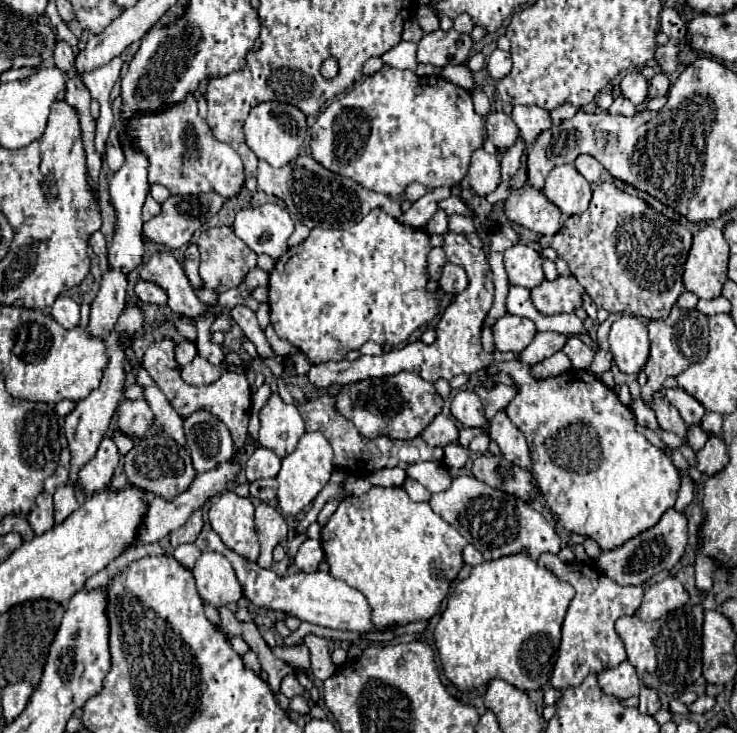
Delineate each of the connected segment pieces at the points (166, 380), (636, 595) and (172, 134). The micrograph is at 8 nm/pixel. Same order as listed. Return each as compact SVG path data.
M165 337L147 347L147 351L143 355L143 367L149 371L149 375L159 385L159 389L165 393L167 401L181 415L181 419L187 419L191 413L195 413L199 409L209 411L211 415L219 417L227 425L227 429L231 431L235 449L243 449L243 441L247 441L247 423L249 423L249 411L251 411L251 389L249 389L245 375L223 373L211 385L203 385L203 387L187 385L181 379L181 369L175 359L175 341L171 337Z
M543 553L539 559L541 565L545 565L551 573L555 573L561 581L567 581L575 587L575 597L567 609L565 623L563 623L563 639L557 655L557 663L553 667L551 685L555 689L565 687L579 687L581 681L589 673L601 673L605 669L611 669L627 659L625 645L621 637L615 633L615 621L621 615L635 615L641 601L643 601L643 587L621 587L615 581L611 581L605 573L601 573L597 567L587 563L563 563L553 553Z
M189 95L183 103L153 117L133 117L125 129L127 137L149 157L149 183L161 183L177 195L221 193L233 197L243 189L243 163L233 147L213 139L205 119L197 115L197 99Z

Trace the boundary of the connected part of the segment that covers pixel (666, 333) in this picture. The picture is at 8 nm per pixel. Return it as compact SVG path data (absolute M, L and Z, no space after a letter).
M677 305L671 309L671 315L667 319L659 321L649 321L649 341L651 341L651 353L645 363L645 373L647 373L647 385L641 391L641 397L645 399L647 405L651 405L651 395L661 389L663 381L667 377L677 377L683 373L689 365L699 363L707 357L707 337L709 337L709 327L707 327L707 317L699 313L697 309L679 309Z

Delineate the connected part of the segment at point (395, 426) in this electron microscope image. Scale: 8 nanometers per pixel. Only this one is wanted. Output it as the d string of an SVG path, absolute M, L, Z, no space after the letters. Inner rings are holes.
M401 371L391 377L365 379L353 385L341 387L337 395L337 409L343 413L359 433L367 439L387 435L391 439L413 439L423 433L423 429L433 421L437 413L441 413L443 399L435 391L433 383L423 381L417 373Z

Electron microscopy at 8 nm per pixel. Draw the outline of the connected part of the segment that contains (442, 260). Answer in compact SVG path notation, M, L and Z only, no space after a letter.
M433 247L433 251L429 253L427 261L429 261L429 273L431 273L431 279L439 279L441 271L443 271L443 267L445 267L445 264L447 263L447 257L446 254L443 253L443 248Z

